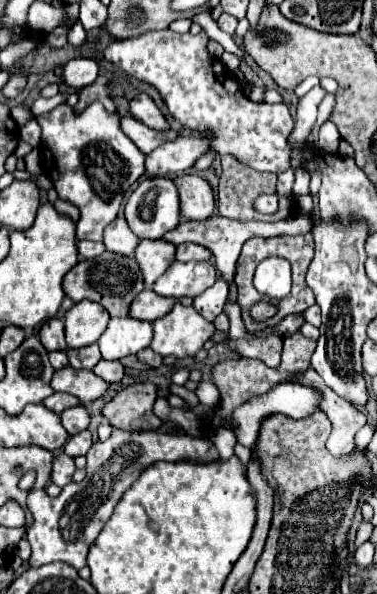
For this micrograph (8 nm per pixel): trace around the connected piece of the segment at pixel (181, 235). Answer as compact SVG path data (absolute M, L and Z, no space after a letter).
M303 213L293 215L287 221L277 221L277 223L261 223L261 221L233 221L233 219L225 219L225 217L209 217L205 221L181 221L173 231L169 231L169 235L165 235L165 241L173 243L173 245L181 245L183 241L191 241L197 245L207 247L213 255L215 255L215 267L221 275L221 279L231 285L233 277L235 277L235 263L237 257L241 253L243 243L253 237L253 235L299 235L299 233L309 233L311 231L311 219Z

